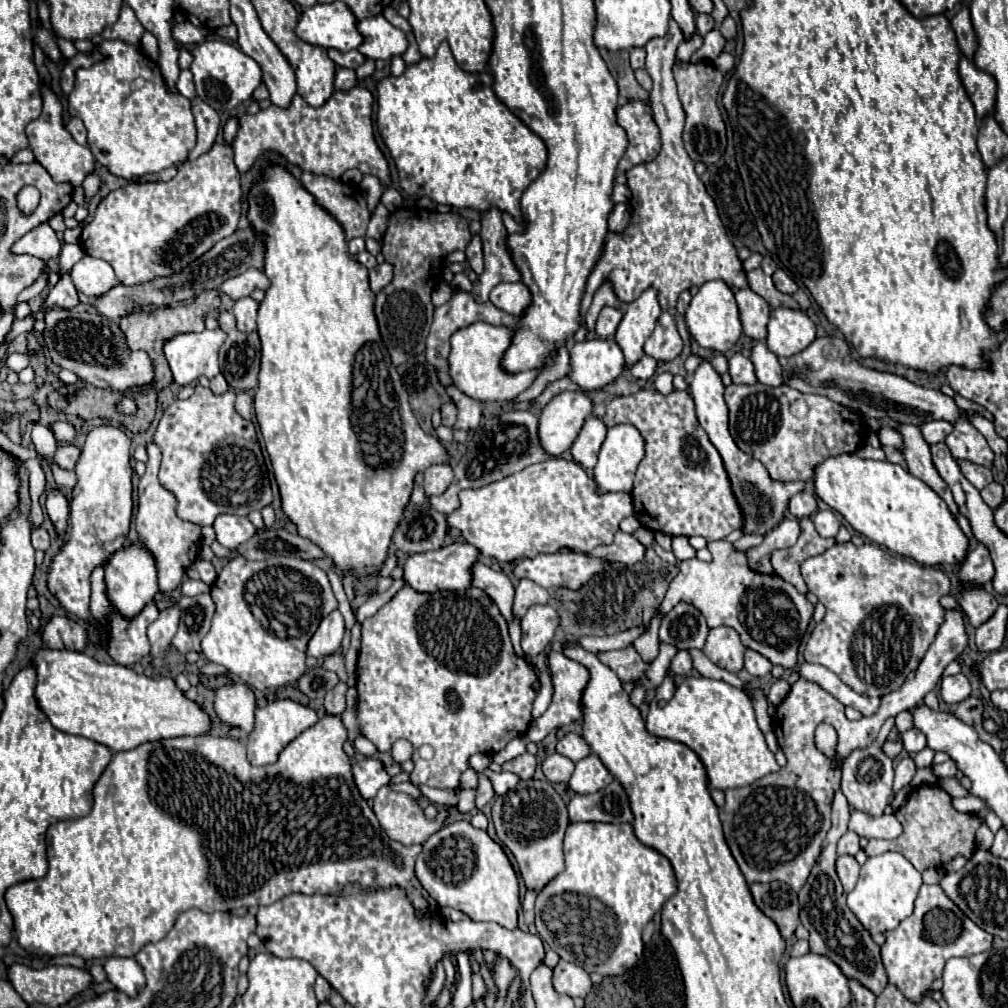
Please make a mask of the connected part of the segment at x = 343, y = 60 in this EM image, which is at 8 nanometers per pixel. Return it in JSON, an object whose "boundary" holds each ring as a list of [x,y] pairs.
{"boundary":[[[328,50],[328,56],[342,68],[350,68],[356,70],[358,66],[362,66],[366,62],[366,56],[360,54],[358,50],[348,50],[348,52],[340,52],[340,50]]]}

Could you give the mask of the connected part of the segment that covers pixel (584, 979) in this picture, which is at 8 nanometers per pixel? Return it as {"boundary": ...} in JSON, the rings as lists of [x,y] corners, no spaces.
{"boundary":[[[560,960],[554,968],[554,988],[560,994],[568,996],[586,996],[592,988],[592,980],[584,968],[580,968],[574,962]]]}

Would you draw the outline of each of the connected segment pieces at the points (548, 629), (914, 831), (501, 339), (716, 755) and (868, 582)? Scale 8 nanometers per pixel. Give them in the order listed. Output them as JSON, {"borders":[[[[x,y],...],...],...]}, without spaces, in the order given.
{"borders":[[[[530,606],[522,618],[522,648],[528,656],[538,656],[556,634],[560,626],[560,614],[554,606]]],[[[922,786],[912,790],[906,806],[896,810],[896,818],[902,822],[904,832],[894,840],[876,840],[872,838],[864,852],[868,858],[884,854],[888,850],[900,852],[906,856],[918,872],[928,868],[944,868],[956,856],[972,858],[976,850],[976,830],[980,828],[980,818],[976,814],[958,812],[952,806],[950,794],[946,794],[940,786]]],[[[474,322],[468,328],[460,328],[452,336],[452,350],[450,350],[450,376],[454,380],[454,386],[460,388],[466,396],[482,400],[482,402],[508,402],[516,394],[524,392],[532,386],[532,382],[538,378],[542,368],[532,368],[526,372],[510,374],[502,368],[502,356],[512,344],[512,332],[514,328],[500,328],[490,326],[486,322]]],[[[704,676],[686,678],[664,708],[650,706],[646,730],[694,750],[706,768],[708,788],[740,788],[780,770],[774,754],[766,746],[762,730],[758,728],[750,696],[720,680]]],[[[852,542],[834,544],[824,554],[804,560],[800,570],[808,590],[826,606],[822,622],[814,626],[806,642],[804,660],[828,668],[854,692],[864,696],[880,698],[900,688],[906,676],[918,668],[924,652],[934,642],[938,626],[944,622],[944,608],[938,600],[950,592],[948,576],[938,568],[920,566],[912,559],[890,556],[890,552],[882,550],[878,544],[864,544],[858,548]]]]}

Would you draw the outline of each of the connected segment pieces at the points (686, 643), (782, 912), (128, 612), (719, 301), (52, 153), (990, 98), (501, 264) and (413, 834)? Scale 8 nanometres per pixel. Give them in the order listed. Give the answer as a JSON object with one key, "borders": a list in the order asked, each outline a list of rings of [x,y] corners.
{"borders":[[[[690,604],[674,606],[660,624],[660,642],[676,648],[704,648],[708,626],[704,616]]],[[[772,882],[772,890],[770,884],[748,884],[748,888],[754,904],[776,922],[782,938],[794,936],[794,930],[800,924],[796,892],[784,882]]],[[[136,540],[128,548],[116,550],[112,554],[112,558],[108,560],[108,566],[106,566],[108,594],[112,598],[112,604],[126,618],[136,616],[144,608],[144,604],[148,604],[154,598],[154,594],[158,592],[156,580],[158,580],[158,576],[156,576],[156,560],[154,560],[152,552],[148,552],[148,548],[144,548],[144,544],[140,540]]],[[[712,280],[712,282],[704,284],[702,288],[698,288],[698,294],[692,298],[684,318],[686,318],[686,326],[688,326],[690,334],[694,336],[694,340],[700,346],[710,348],[714,352],[728,352],[742,336],[740,312],[736,308],[734,292],[732,292],[732,288],[728,288],[728,284],[724,284],[724,280]]],[[[42,82],[42,100],[44,100],[44,110],[40,118],[26,126],[26,136],[36,156],[36,162],[40,162],[48,170],[52,180],[80,186],[84,182],[84,176],[90,170],[94,170],[94,156],[88,146],[80,146],[76,144],[76,140],[72,140],[72,134],[64,128],[64,122],[62,122],[62,104],[56,98],[56,94],[50,90],[50,86],[44,82]]],[[[962,56],[960,60],[960,78],[962,84],[976,108],[976,118],[978,122],[988,116],[988,112],[994,110],[994,100],[996,100],[996,82],[990,74],[978,70],[970,60]]],[[[496,208],[482,214],[480,238],[484,244],[486,270],[482,276],[478,276],[472,294],[478,302],[486,302],[496,284],[520,282],[520,272],[518,272],[518,268],[512,260],[512,254],[508,250],[508,244],[506,244],[508,232],[502,224],[502,214]]],[[[384,786],[384,788],[378,790],[378,794],[372,800],[372,808],[374,808],[374,814],[376,814],[378,822],[380,822],[380,826],[386,830],[386,834],[392,840],[398,840],[404,846],[424,844],[434,832],[438,832],[442,828],[444,820],[448,818],[448,812],[450,812],[448,808],[440,808],[438,816],[434,820],[430,820],[430,818],[426,818],[424,810],[420,808],[416,798],[412,798],[410,794],[404,794],[404,792],[396,792],[390,786]]]]}

